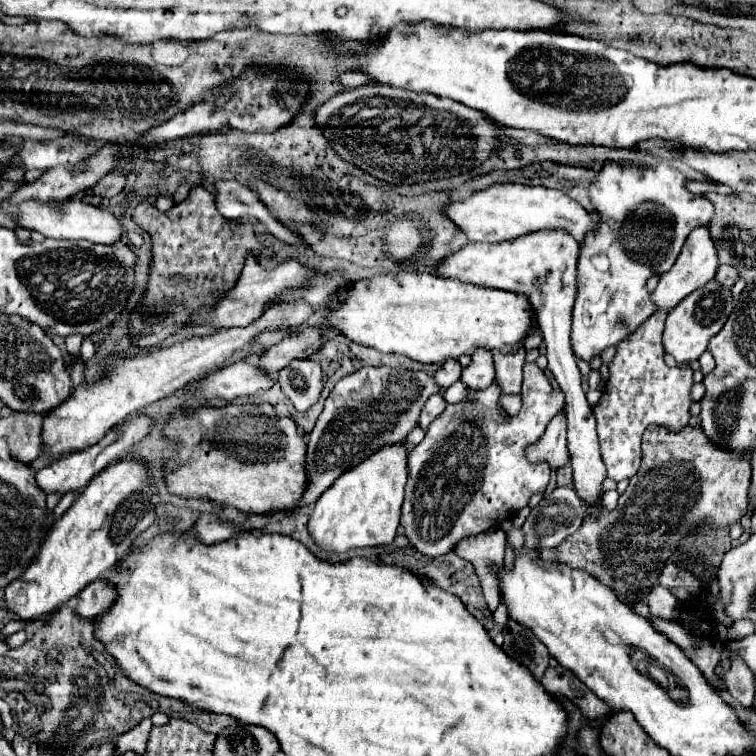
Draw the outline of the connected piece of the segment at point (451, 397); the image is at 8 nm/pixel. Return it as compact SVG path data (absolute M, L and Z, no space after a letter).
M455 381L447 391L443 391L443 397L447 399L447 403L459 403L459 401L465 401L467 399L467 389L463 385L465 383Z

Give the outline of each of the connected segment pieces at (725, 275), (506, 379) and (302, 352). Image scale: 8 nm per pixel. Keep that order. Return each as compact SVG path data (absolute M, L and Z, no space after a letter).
M721 265L719 271L717 271L717 275L715 275L715 279L721 285L725 285L725 287L731 287L738 277L738 271L735 271L735 267L731 267L731 265Z
M519 347L519 351L515 353L493 351L493 357L495 357L495 379L503 395L517 395L521 391L525 347Z
M307 327L303 331L293 333L291 337L285 337L277 345L265 351L263 357L259 357L257 365L265 371L281 371L287 367L293 359L309 359L323 347L323 329L321 327Z

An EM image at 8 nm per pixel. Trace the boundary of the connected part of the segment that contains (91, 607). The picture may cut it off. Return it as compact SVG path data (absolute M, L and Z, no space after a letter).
M97 579L89 583L81 593L79 593L79 605L73 609L73 613L81 619L95 619L109 607L113 601L113 587L105 583L105 579Z

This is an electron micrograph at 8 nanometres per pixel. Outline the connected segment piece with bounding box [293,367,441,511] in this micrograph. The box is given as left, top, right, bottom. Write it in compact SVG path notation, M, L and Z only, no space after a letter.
M361 367L359 371L341 379L329 393L325 409L309 435L305 457L305 473L309 475L309 483L293 511L315 503L339 475L361 463L361 459L377 451L377 447L403 441L417 425L425 401L439 391L441 387L431 375L401 367Z

